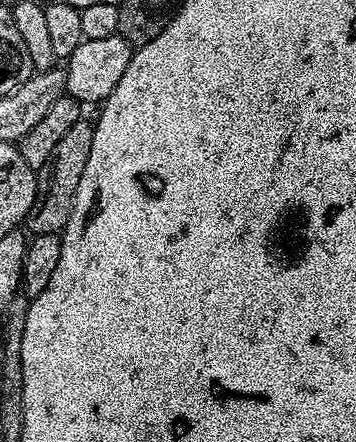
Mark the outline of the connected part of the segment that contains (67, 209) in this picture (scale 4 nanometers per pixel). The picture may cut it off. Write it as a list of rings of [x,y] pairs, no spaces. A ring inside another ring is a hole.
[[[81,119],[78,124],[67,130],[67,134],[63,134],[63,138],[59,138],[59,146],[55,146],[55,150],[51,150],[51,158],[47,158],[45,165],[36,169],[37,201],[25,215],[24,223],[24,227],[33,236],[64,232],[67,222],[71,218],[75,190],[79,190],[79,178],[83,178],[87,157],[91,154],[92,137],[93,124],[88,119]]]

